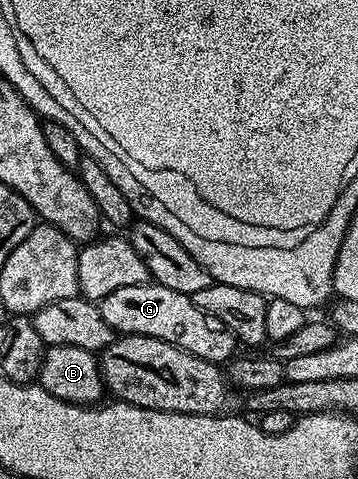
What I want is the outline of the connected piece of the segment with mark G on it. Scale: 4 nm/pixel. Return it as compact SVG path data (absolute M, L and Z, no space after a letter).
M154 283L120 287L118 291L109 291L98 306L101 319L105 319L116 334L136 333L161 339L181 347L181 351L189 351L189 355L197 355L197 359L216 363L230 362L236 356L237 342L225 323L221 323L221 319L213 319L213 315L205 315L205 311L193 303L191 296L181 291Z

